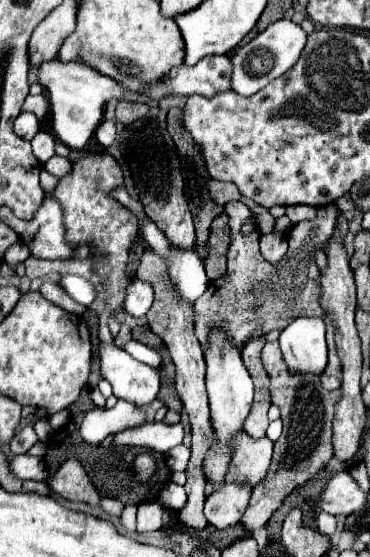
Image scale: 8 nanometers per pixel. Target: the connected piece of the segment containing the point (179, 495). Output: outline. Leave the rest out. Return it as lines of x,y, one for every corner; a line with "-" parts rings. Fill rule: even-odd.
169,482
162,489
158,496
158,502
164,503
167,508
178,511
182,509
186,503
187,494
183,486

